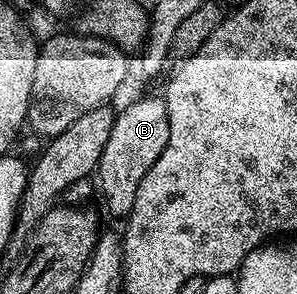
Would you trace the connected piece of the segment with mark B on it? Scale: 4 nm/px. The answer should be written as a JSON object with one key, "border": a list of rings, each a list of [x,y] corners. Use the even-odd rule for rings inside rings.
{"border":[[[160,95],[133,100],[122,112],[116,113],[115,126],[111,126],[111,138],[107,138],[107,146],[103,146],[103,158],[95,173],[100,195],[101,192],[105,195],[105,204],[111,215],[128,217],[135,206],[139,182],[143,182],[143,174],[155,166],[155,158],[163,154],[163,146],[167,146],[168,137],[167,106]]]}

